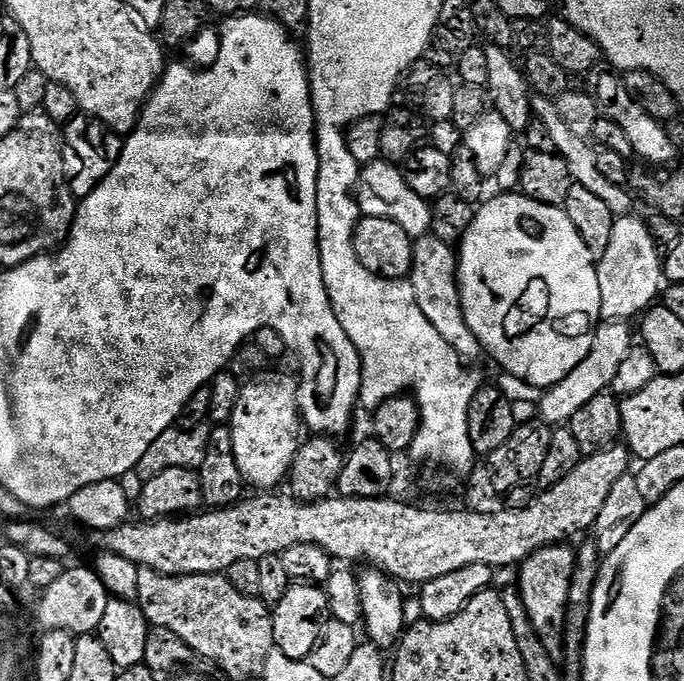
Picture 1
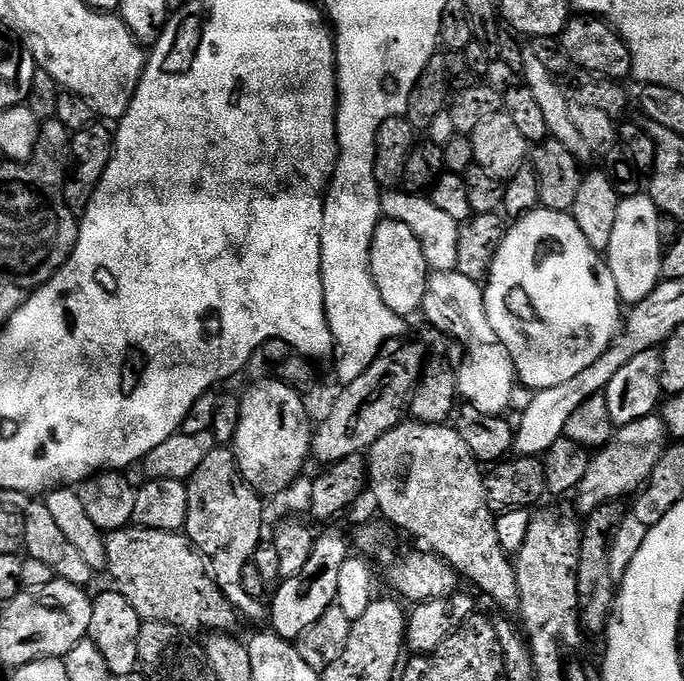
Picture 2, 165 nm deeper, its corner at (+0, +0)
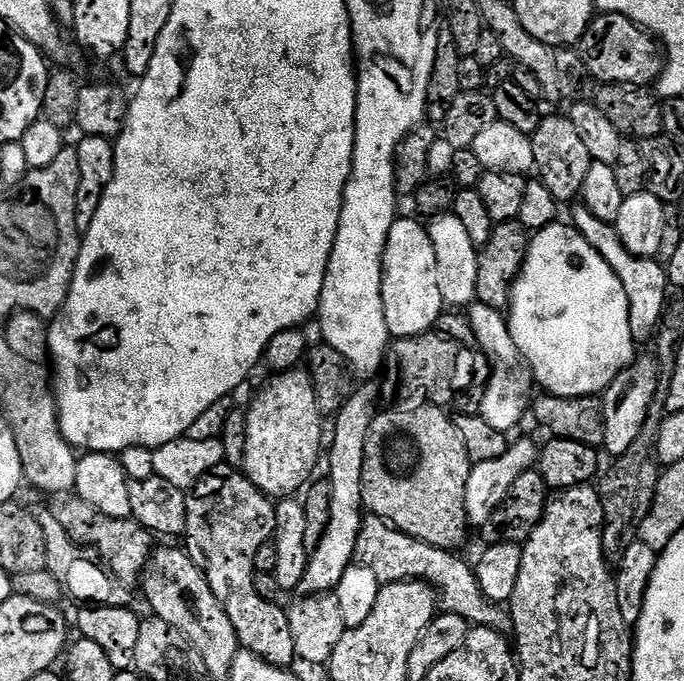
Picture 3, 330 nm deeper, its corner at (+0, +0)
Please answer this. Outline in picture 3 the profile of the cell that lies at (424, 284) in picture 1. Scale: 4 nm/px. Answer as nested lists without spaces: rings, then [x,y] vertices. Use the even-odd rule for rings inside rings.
[[[477,302],[467,309],[466,315],[468,324],[472,327],[477,342],[480,343],[479,351],[494,365],[494,371],[486,380],[488,389],[483,389],[482,399],[478,405],[479,415],[484,416],[486,422],[494,426],[494,430],[511,433],[512,428],[520,428],[520,420],[530,410],[532,388],[534,389],[532,370],[524,363],[524,355],[518,350],[508,329],[507,315],[501,309]]]

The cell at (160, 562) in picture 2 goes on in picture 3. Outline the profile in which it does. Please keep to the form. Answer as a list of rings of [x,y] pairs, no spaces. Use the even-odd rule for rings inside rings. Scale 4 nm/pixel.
[[[75,494],[69,495],[60,503],[64,502],[65,504],[55,505],[54,511],[58,522],[62,522],[62,530],[66,530],[68,537],[76,543],[77,549],[93,548],[104,559],[103,567],[121,585],[132,584],[135,580],[137,583],[143,577],[144,568],[154,551],[153,533],[147,532],[137,520],[110,518],[102,514],[102,510],[94,510],[90,502],[82,502]]]

